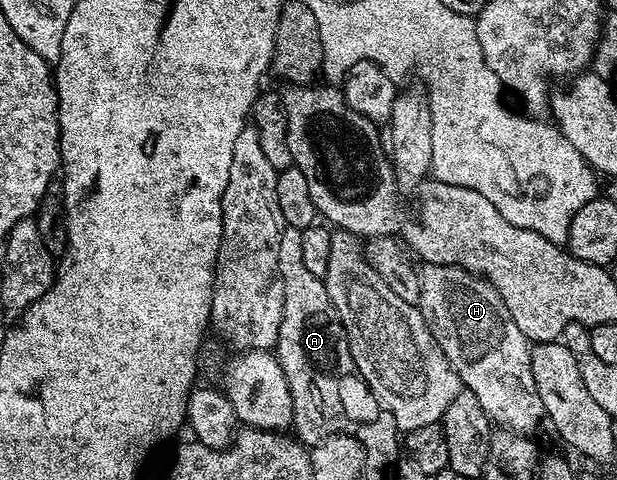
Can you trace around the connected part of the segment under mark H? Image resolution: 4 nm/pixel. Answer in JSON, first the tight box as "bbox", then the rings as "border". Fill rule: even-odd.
{"bbox":[420,263,544,434],"border":[[[426,263],[420,271],[420,307],[428,314],[429,323],[435,340],[439,344],[439,349],[445,354],[446,360],[453,366],[455,372],[459,376],[460,383],[470,392],[477,395],[477,400],[485,410],[486,414],[498,427],[513,429],[514,432],[529,434],[537,426],[537,420],[544,417],[543,402],[540,398],[540,392],[536,379],[533,378],[532,360],[531,360],[531,344],[527,336],[522,334],[517,327],[517,322],[513,321],[513,316],[509,313],[508,306],[501,300],[501,296],[496,288],[486,280],[486,277],[478,273],[469,272],[463,267],[455,264],[428,264]]]}

